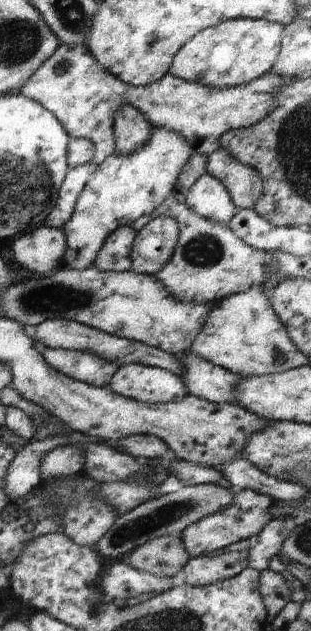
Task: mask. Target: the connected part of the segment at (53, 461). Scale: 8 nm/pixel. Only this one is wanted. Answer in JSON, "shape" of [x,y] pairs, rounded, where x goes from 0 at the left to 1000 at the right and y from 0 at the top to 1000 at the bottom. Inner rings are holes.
{"shape":[[[219,704],[161,713],[135,726],[129,746],[141,759],[238,754],[264,746],[273,718],[257,707]]]}

